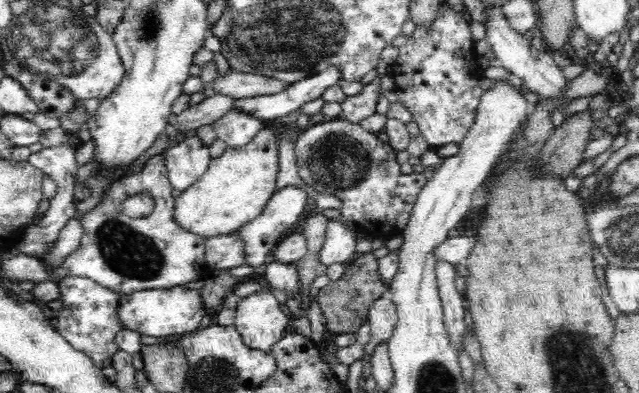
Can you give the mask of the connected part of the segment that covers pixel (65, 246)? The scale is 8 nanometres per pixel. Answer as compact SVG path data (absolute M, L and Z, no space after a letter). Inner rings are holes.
M72 218L66 227L60 232L58 239L55 241L54 247L50 252L43 255L43 264L52 269L61 268L66 258L75 252L80 244L80 238L83 236L83 227L78 218Z

